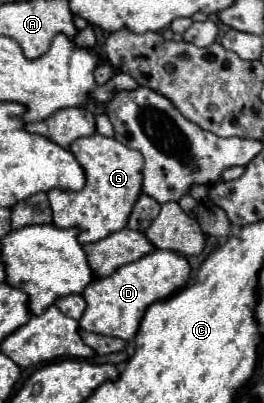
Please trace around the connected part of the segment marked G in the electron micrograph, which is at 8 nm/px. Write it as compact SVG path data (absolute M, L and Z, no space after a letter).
M93 134L89 138L79 138L77 142L73 142L71 152L75 154L75 158L79 160L79 164L85 170L85 176L87 176L85 188L79 190L79 192L51 190L47 196L49 196L49 202L51 202L51 210L53 210L53 224L57 228L73 228L73 226L77 226L81 230L79 242L89 244L89 242L103 240L109 234L119 232L119 230L123 230L127 226L127 218L129 218L137 198L141 196L141 188L143 188L143 176L141 176L143 156L137 150L131 150L125 144L117 142L115 138L107 138L107 136L101 136L101 134Z

